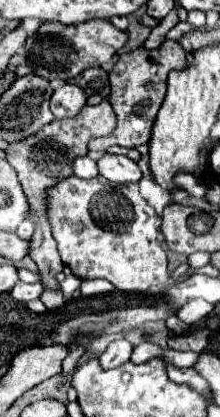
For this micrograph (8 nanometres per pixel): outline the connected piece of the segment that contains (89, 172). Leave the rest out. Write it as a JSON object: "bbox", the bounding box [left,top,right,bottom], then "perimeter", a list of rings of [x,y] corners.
{"bbox":[73,156,99,178],"perimeter":[[[89,156],[77,158],[75,164],[73,164],[73,172],[75,172],[75,176],[79,176],[79,178],[95,178],[95,176],[99,174],[97,162],[91,160]]]}

